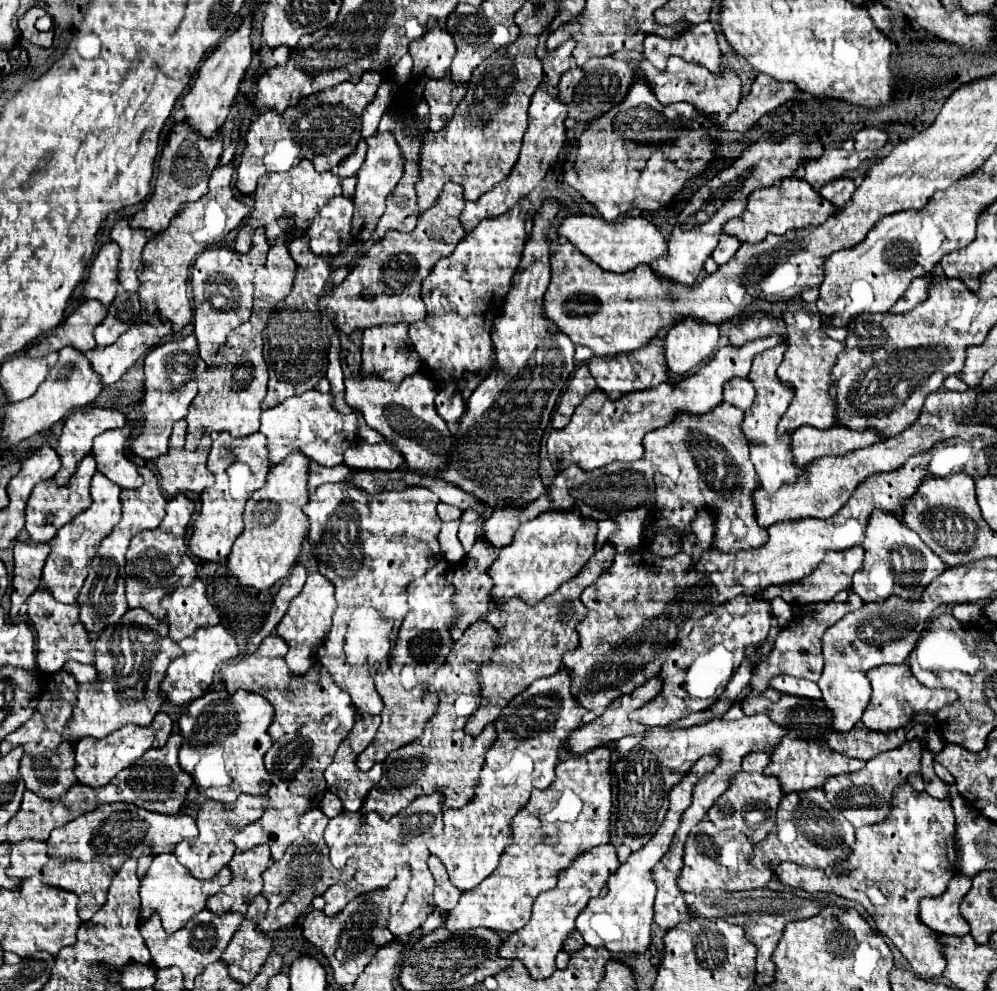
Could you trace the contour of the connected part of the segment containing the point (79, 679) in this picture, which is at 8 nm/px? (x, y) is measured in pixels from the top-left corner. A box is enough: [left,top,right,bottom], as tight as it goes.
[64,660,97,684]

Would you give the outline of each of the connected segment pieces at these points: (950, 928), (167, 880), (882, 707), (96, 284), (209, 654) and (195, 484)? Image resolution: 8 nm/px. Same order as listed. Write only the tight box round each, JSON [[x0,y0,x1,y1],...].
[[920,875,972,935],[140,853,232,933],[864,663,958,733],[84,241,120,305],[162,625,238,705],[156,437,214,495]]

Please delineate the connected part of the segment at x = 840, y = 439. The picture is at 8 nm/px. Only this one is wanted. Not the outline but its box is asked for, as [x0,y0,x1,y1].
[792,425,882,467]

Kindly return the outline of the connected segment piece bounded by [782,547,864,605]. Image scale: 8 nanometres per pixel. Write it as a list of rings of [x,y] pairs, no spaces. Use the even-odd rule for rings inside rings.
[[[850,547],[844,551],[832,551],[826,561],[822,561],[814,573],[804,577],[800,583],[792,587],[792,595],[784,593],[782,597],[792,605],[810,605],[818,601],[830,601],[836,593],[850,589],[852,577],[862,569],[864,549]],[[808,583],[808,585],[806,585]],[[816,587],[816,589],[814,589]],[[788,595],[788,597],[786,597]]]

